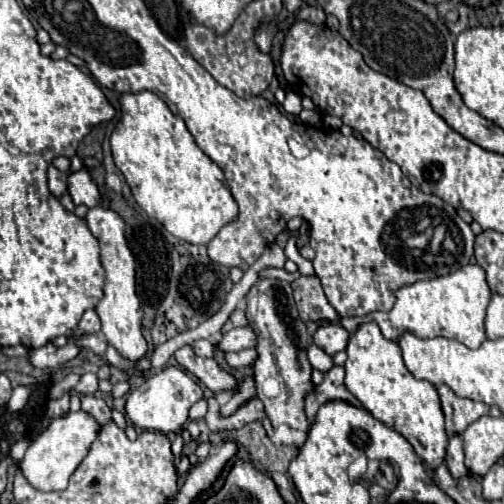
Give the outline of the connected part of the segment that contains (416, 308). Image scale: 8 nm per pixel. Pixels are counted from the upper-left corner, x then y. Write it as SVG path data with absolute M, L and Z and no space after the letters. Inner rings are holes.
M467 265L451 275L435 277L429 281L417 281L413 285L405 285L397 291L397 301L391 311L375 311L363 317L361 321L375 321L381 327L385 339L399 341L405 333L413 333L421 339L445 337L461 341L463 345L475 349L485 337L485 311L491 299L489 285L485 281L485 273L479 265Z

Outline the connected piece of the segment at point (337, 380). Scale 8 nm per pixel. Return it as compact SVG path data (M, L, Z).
M333 367L331 371L325 373L325 379L321 385L317 385L309 395L307 395L307 401L305 401L305 413L307 417L313 421L315 419L315 413L319 411L321 405L325 405L327 401L345 401L345 403L351 403L355 407L363 407L359 405L359 401L355 401L355 397L351 397L351 393L347 391L345 383L343 383L343 377L345 377L345 369L343 367Z

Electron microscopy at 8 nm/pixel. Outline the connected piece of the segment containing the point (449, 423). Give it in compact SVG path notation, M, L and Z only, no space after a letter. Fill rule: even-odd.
M447 385L437 387L441 409L445 415L445 431L447 435L461 435L467 425L477 421L481 415L487 415L489 407L485 403L475 403L471 399L457 397Z

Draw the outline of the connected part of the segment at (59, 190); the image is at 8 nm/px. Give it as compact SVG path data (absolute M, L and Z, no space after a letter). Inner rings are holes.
M49 165L49 191L61 199L61 195L67 191L67 173L57 171L53 165Z

